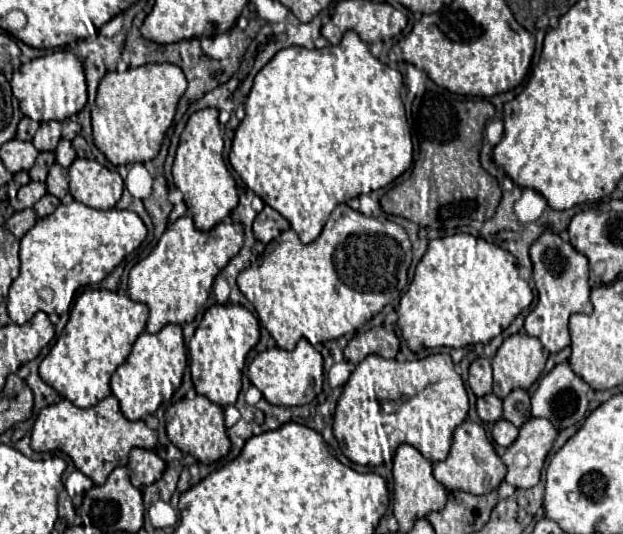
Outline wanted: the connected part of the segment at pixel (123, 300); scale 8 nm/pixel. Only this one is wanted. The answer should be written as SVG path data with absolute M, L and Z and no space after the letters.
M110 290L82 292L70 320L48 356L40 362L42 380L80 408L94 406L110 394L110 376L128 358L132 344L144 332L148 306Z

